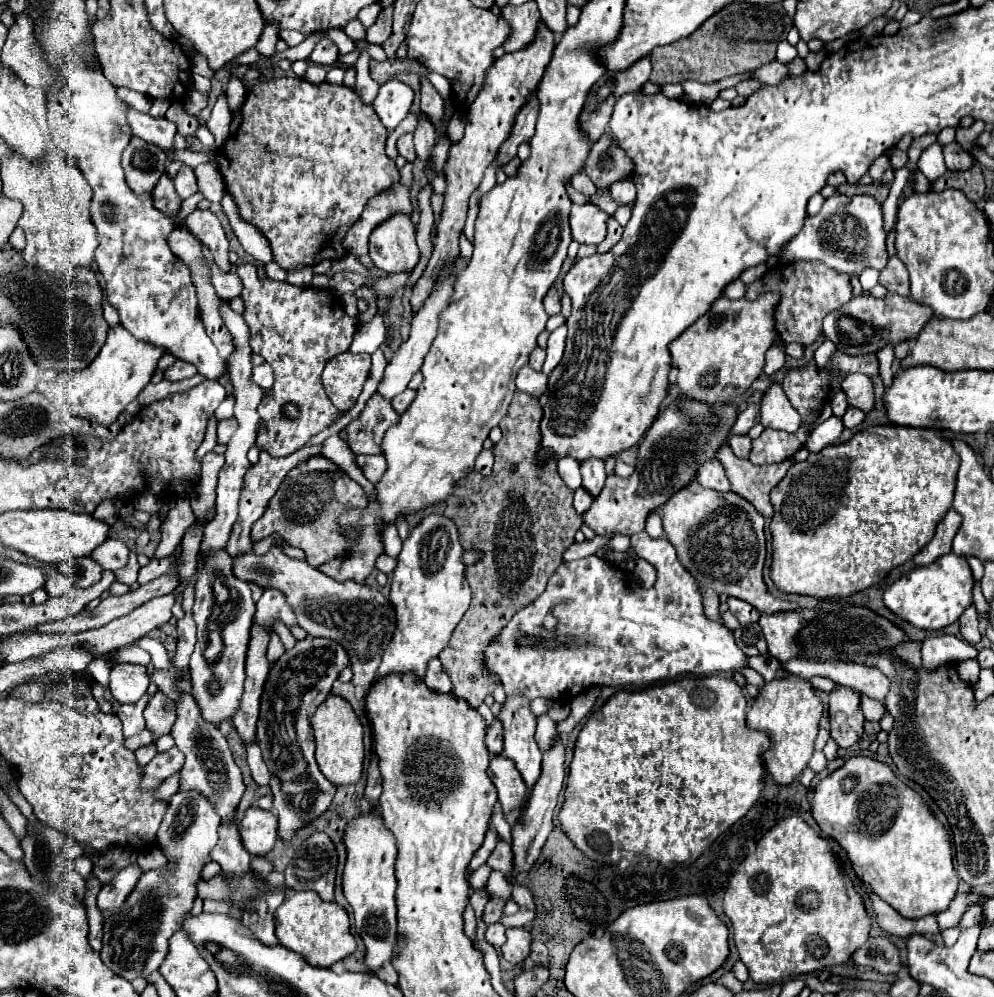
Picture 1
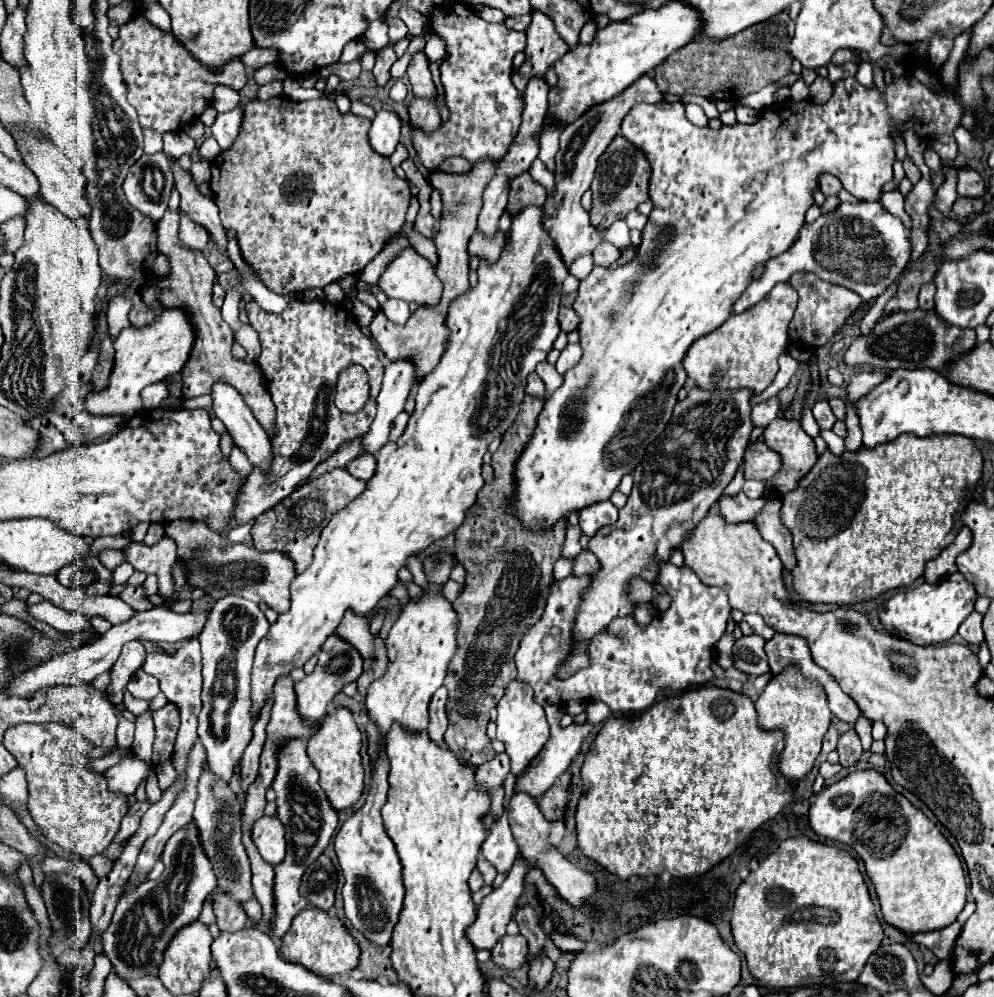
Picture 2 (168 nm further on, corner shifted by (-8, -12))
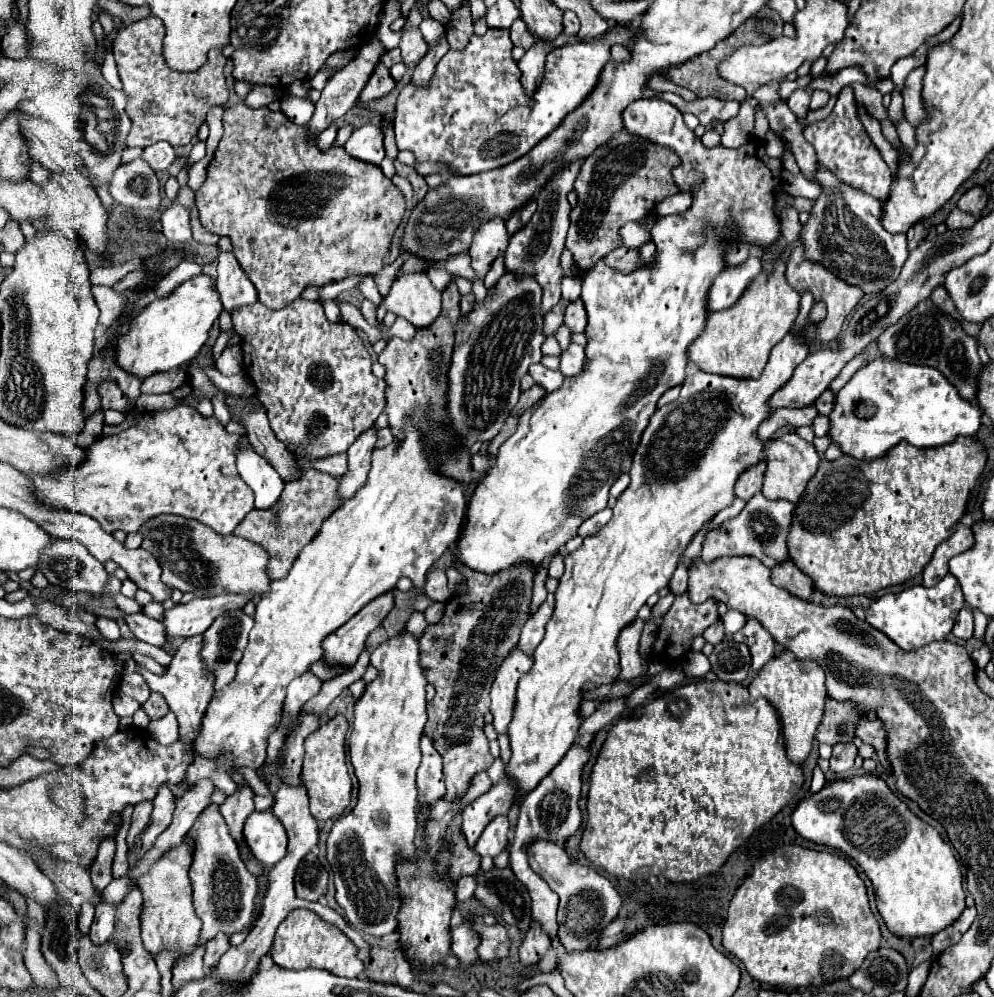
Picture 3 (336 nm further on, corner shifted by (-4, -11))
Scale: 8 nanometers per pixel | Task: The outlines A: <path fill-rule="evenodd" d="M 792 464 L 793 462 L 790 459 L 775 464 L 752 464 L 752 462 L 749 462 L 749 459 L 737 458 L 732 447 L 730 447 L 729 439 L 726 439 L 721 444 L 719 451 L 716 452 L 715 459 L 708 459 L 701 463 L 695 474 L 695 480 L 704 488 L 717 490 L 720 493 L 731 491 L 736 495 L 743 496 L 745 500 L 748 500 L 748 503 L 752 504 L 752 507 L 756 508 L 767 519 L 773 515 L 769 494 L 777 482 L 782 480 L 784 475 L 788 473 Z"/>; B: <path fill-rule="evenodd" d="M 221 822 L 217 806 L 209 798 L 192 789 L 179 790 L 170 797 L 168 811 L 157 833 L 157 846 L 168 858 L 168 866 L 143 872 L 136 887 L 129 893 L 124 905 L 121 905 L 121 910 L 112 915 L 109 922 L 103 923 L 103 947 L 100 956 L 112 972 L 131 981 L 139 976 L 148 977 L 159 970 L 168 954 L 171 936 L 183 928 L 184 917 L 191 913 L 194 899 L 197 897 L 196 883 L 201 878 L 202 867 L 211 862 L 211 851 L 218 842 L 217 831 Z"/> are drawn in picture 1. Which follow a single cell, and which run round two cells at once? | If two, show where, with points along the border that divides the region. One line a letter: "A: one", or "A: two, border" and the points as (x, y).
A: two, border (715, 459), (720, 462), (731, 490)
B: one

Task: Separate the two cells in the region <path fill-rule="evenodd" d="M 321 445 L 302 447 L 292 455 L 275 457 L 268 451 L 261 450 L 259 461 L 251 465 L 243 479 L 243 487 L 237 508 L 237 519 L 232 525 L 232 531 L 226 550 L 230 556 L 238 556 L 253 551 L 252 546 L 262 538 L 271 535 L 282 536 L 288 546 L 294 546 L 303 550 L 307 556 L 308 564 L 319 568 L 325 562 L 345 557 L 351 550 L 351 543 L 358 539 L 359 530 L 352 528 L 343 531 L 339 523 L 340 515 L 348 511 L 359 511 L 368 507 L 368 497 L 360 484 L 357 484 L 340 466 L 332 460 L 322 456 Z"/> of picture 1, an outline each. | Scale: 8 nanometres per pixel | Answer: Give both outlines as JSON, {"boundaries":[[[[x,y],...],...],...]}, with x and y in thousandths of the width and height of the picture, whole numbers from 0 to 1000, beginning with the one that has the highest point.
{"boundaries":[[[[317,446],[314,448],[301,449],[301,452],[291,457],[277,458],[271,456],[270,452],[263,451],[261,462],[253,466],[253,469],[248,471],[246,479],[244,480],[240,509],[238,510],[238,521],[235,527],[233,527],[233,533],[229,545],[227,545],[226,548],[231,558],[238,560],[245,555],[255,553],[254,548],[256,548],[256,544],[253,539],[254,529],[256,525],[261,522],[262,518],[266,517],[266,511],[269,510],[269,506],[274,501],[274,497],[277,497],[278,491],[280,491],[282,485],[285,484],[290,473],[294,472],[294,469],[298,468],[303,461],[309,461],[311,457],[323,454],[322,452],[323,446]]],[[[321,454],[303,461],[290,473],[266,511],[266,517],[256,525],[253,539],[257,545],[273,537],[284,538],[290,548],[302,550],[308,555],[312,568],[321,570],[327,564],[347,559],[352,555],[353,545],[361,539],[360,531],[345,533],[341,525],[342,517],[368,511],[370,506],[364,487],[342,467]]]]}

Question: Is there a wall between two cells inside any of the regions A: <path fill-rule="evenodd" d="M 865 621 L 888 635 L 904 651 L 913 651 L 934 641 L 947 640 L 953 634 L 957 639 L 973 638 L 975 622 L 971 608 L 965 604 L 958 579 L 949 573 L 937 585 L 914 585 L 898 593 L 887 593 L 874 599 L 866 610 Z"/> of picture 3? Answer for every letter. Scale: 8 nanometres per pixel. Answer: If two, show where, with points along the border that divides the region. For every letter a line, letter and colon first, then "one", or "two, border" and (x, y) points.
A: two, border (965, 604), (955, 616), (951, 633)

